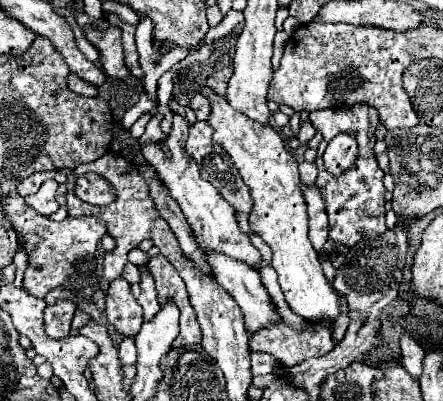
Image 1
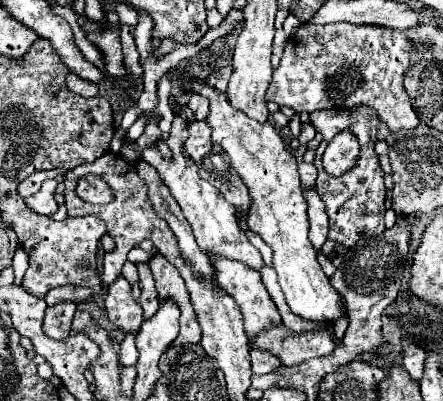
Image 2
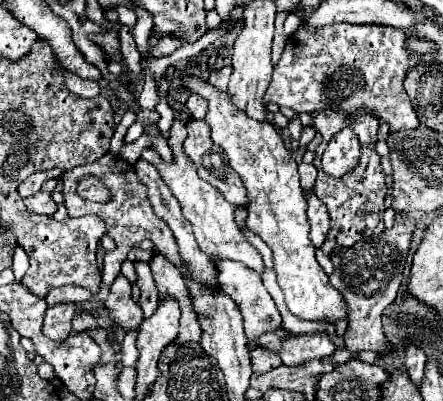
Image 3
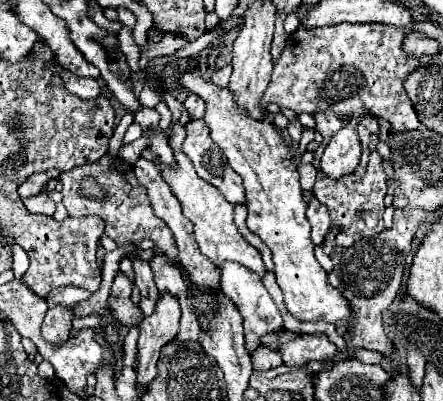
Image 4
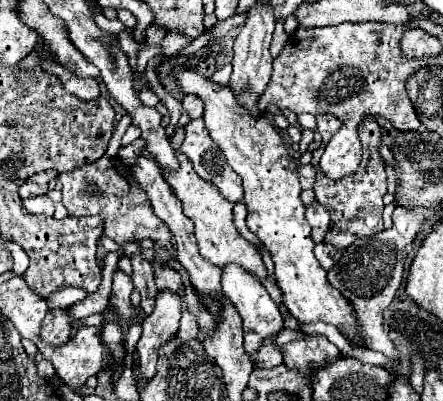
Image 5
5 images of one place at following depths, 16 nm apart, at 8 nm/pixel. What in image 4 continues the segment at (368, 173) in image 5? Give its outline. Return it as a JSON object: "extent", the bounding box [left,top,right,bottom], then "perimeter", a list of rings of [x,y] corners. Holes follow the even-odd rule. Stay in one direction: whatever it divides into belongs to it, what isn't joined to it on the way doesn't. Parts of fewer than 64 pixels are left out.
{"extent":[312,112,386,248],"perimeter":[[[320,112],[314,116],[316,118],[316,130],[322,134],[322,144],[314,152],[312,164],[318,170],[318,178],[314,184],[314,196],[328,208],[332,224],[326,234],[326,242],[334,242],[340,248],[348,248],[354,244],[354,240],[364,238],[364,236],[374,236],[384,230],[382,224],[382,212],[384,212],[384,196],[386,196],[386,172],[382,168],[382,158],[376,150],[376,144],[380,142],[380,126],[374,116],[362,116],[362,120],[356,126],[356,132],[362,142],[362,160],[360,166],[356,168],[354,174],[344,176],[340,180],[332,180],[320,170],[320,156],[324,152],[324,142],[330,142],[330,138],[344,126],[344,122],[338,116],[332,116],[332,112]]]}

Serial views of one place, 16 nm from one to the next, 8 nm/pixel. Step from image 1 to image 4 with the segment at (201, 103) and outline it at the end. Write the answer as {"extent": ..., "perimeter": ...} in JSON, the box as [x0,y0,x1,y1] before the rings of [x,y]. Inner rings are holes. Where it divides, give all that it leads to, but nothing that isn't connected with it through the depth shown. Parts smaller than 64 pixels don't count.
{"extent":[184,94,204,118],"perimeter":[[[190,94],[184,100],[184,110],[190,114],[190,118],[202,118],[204,116],[204,100],[200,100],[198,96]]]}

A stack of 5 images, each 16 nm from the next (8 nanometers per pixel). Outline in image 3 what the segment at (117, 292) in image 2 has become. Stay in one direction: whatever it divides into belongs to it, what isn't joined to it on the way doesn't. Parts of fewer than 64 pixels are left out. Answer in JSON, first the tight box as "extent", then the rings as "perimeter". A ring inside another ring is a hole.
{"extent":[106,274,144,330],"perimeter":[[[120,274],[120,276],[116,276],[116,280],[110,288],[110,296],[106,300],[106,308],[108,308],[114,324],[118,324],[126,330],[138,328],[144,318],[140,306],[136,302],[132,302],[130,292],[132,292],[130,280],[124,274]]]}

